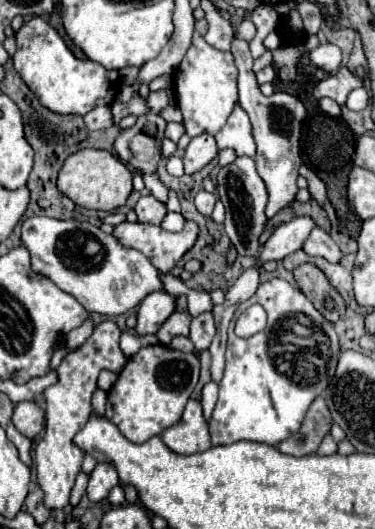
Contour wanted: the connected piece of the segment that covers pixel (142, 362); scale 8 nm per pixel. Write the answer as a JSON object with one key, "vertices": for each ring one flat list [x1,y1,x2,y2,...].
{"vertices":[[144,346,128,358,128,364,118,374,114,390,108,392,106,418,120,428,130,442,146,442,164,428,174,426,184,412,184,406,198,382,198,354,186,354,166,346]]}

